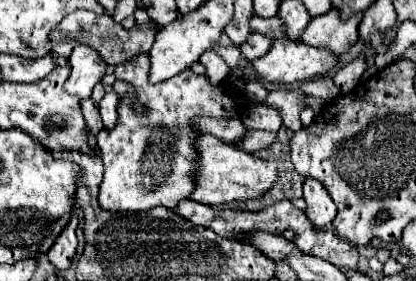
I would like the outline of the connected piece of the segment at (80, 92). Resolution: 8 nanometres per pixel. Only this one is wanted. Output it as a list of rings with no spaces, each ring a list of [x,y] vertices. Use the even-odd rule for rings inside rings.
[[[81,44],[73,48],[69,56],[69,66],[71,76],[67,78],[63,88],[79,98],[89,98],[93,86],[105,76],[105,62],[93,48]]]

